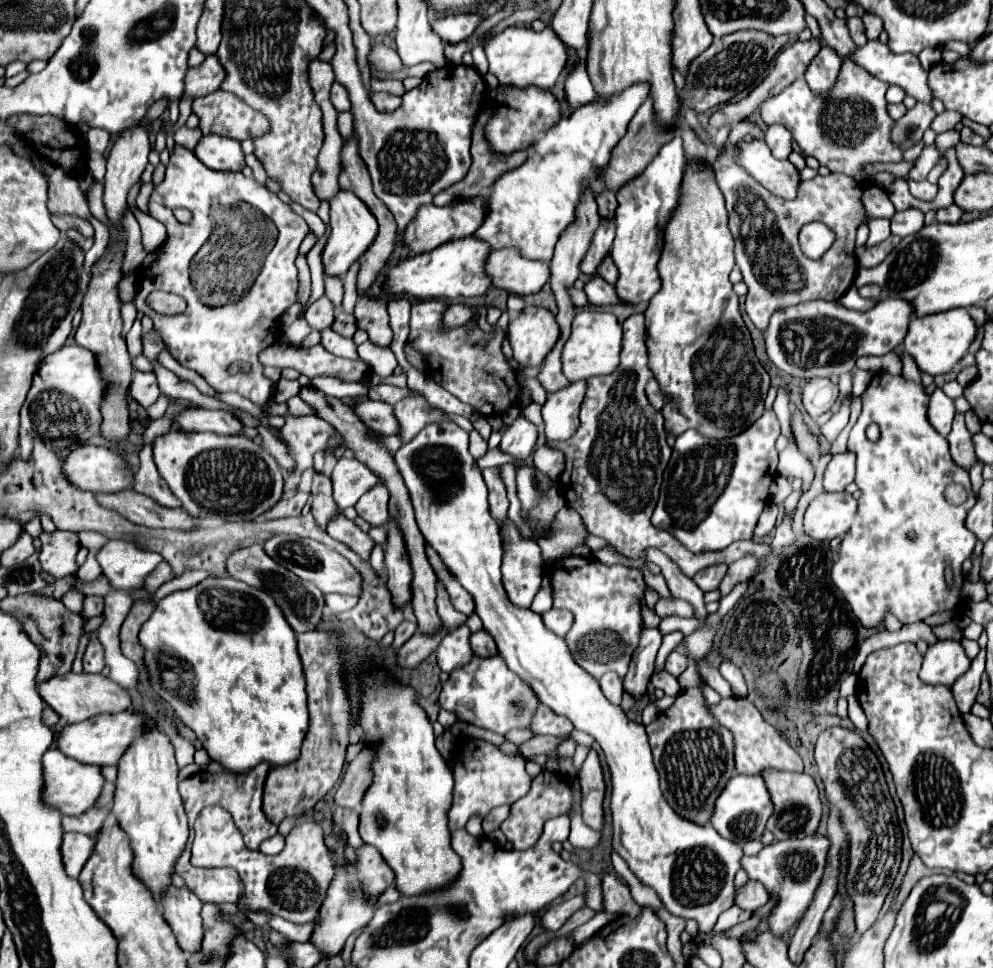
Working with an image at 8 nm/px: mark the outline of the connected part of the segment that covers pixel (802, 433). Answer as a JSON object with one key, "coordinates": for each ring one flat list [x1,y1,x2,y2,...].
{"coordinates":[[800,409,792,411,792,435,794,435,796,447,798,447,810,461,816,461,816,459,820,457,818,437,810,433,808,425,804,423,804,417,802,417]]}

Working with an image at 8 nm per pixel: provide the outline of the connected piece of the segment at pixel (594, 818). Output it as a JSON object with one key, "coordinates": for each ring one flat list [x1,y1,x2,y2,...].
{"coordinates":[[594,749,588,751,588,757,580,771,582,785,582,817,584,823,600,831,602,829,602,799,604,799,604,777,598,763,598,755]]}

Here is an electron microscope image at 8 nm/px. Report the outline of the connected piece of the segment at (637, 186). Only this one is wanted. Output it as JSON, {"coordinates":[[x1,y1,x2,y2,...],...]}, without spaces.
{"coordinates":[[676,135,670,143,666,143,654,161,636,177,616,193,618,207,614,211,616,221,616,237,612,245,612,259,618,267,616,279,616,295,626,305,636,305,642,301,650,301,654,293,660,289,660,275,658,275,658,259,662,249,662,229,668,221,670,211,678,203,678,189,682,181,682,173,686,167,686,157,682,149,682,139]]}

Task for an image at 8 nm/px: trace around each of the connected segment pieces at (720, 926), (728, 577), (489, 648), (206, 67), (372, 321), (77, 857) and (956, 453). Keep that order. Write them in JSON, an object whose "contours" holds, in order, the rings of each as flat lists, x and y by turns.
{"contours":[[[732,905,730,909,726,909,726,911,718,917,718,923,716,923,716,927,714,927,714,933,724,931,724,929,730,929,730,927,734,927,734,925,738,925,738,923,750,919,750,915,752,915,750,911,738,907,738,905]],[[746,555,746,557,730,563,728,571,726,571,726,575,724,575,722,583,720,583,720,593,728,595,736,583,750,579,752,573,756,571,756,567,758,567,758,559,754,555]],[[480,629,476,633,470,635,470,647,472,651,478,655,478,657,488,657,488,655,494,655,496,653,496,643,494,643,494,637]],[[208,55,200,67,188,69,184,79,184,97,202,97,220,89,226,79,226,71,216,55]],[[360,299,356,303,354,316,357,319,357,327,368,333,374,345,390,347,392,329,388,325,388,311,382,299]],[[64,833,62,837,62,845,60,845,60,853,62,853,62,861,64,861,64,869,66,875,76,879,84,867,84,863,88,861,90,853,92,853,92,845,94,845,94,837,84,835,84,833]],[[956,411,952,431,948,433,948,443,950,443,950,453,956,463,960,463,964,469,972,467,972,461,976,461,974,445,970,439,970,431,964,425,964,415]]]}

